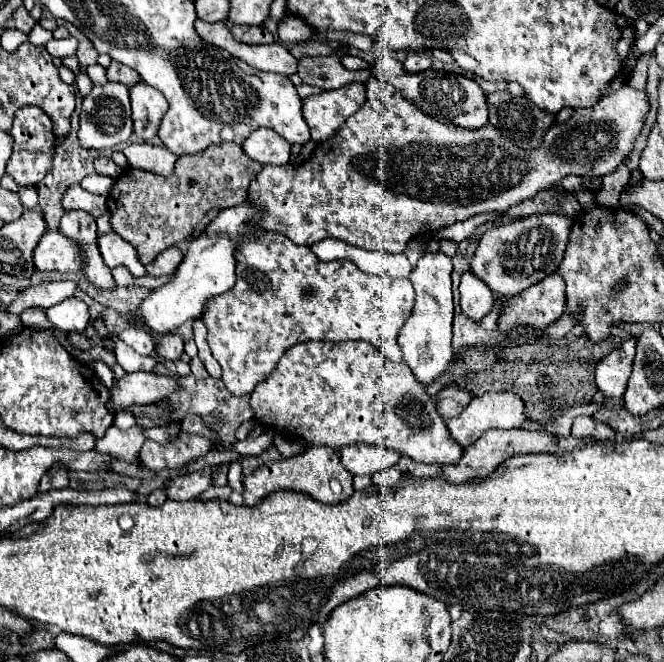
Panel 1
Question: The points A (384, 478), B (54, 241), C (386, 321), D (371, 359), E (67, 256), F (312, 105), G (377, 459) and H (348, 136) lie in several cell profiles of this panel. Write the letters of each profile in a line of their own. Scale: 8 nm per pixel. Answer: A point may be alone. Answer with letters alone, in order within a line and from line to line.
A
B E
C
D
F
G
H

